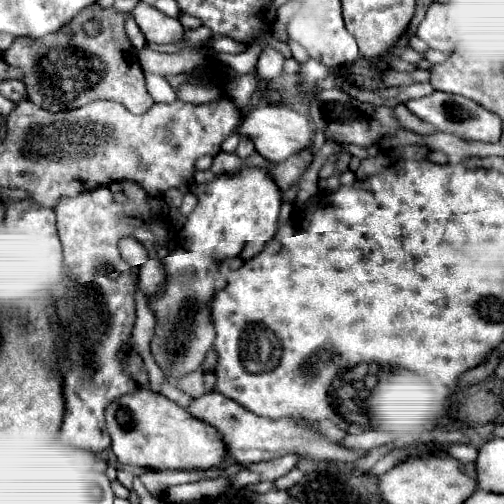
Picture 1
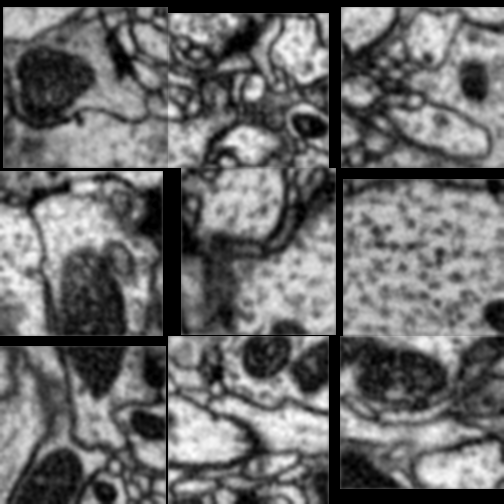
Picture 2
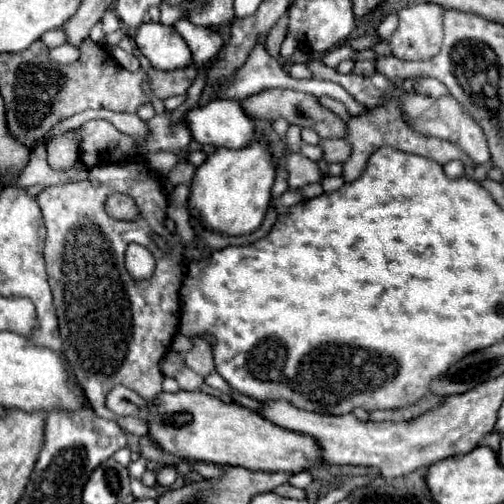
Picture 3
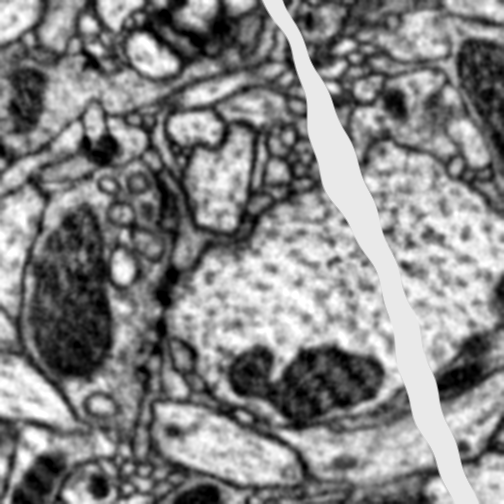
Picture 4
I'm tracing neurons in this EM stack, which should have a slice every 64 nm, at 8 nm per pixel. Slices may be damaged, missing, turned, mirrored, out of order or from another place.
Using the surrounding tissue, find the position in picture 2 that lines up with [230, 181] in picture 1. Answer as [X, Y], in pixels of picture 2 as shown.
[236, 178]

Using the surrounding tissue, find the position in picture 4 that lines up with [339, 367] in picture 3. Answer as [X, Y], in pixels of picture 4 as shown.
[322, 374]

